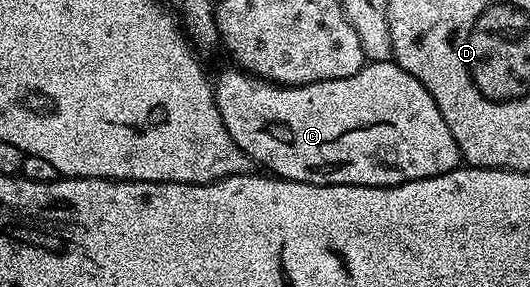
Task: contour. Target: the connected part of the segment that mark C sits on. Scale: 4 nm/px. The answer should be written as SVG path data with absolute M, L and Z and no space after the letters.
M389 60L366 63L365 67L360 68L351 78L335 78L327 82L292 86L271 84L267 80L262 80L260 76L250 76L248 72L243 72L236 66L229 66L226 72L218 74L217 80L215 76L213 97L219 114L223 118L223 126L227 126L227 134L231 134L235 146L239 146L239 150L243 150L243 154L247 154L254 165L262 164L266 168L262 168L266 173L283 180L308 184L362 184L372 188L390 188L403 182L447 174L453 168L458 167L463 160L455 138L451 138L451 130L443 114L439 114L439 106L435 106L435 98L431 98L431 94L427 94L425 87L415 78L411 78L407 70L403 70L397 63Z

